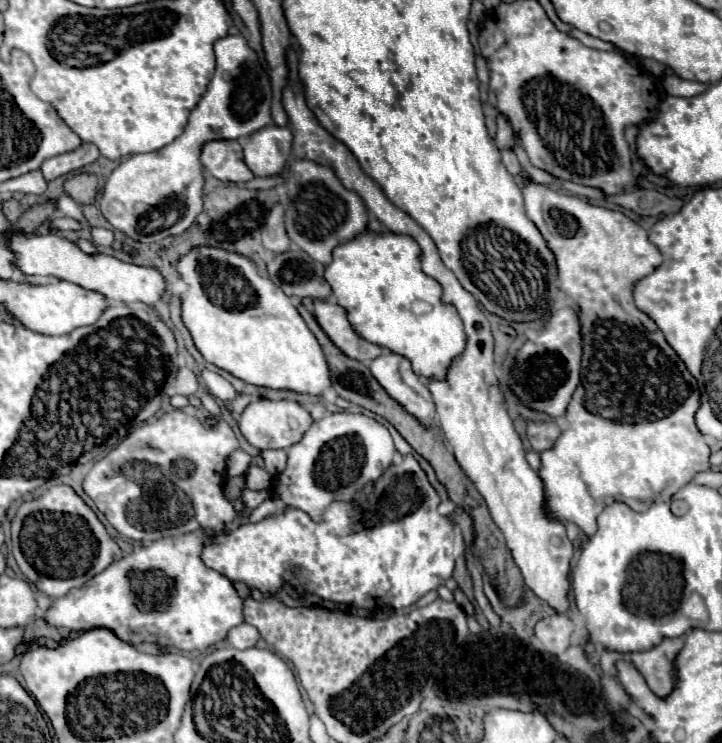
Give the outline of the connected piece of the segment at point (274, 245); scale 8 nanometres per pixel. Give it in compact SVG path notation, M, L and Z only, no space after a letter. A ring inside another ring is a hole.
M280 205L272 207L268 213L268 219L262 227L262 245L272 255L280 255L280 251L288 251L290 247L290 239L284 229L284 209Z

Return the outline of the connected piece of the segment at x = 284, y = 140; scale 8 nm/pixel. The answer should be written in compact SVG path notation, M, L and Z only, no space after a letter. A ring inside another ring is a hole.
M268 125L242 139L244 163L256 177L278 175L292 153L292 129Z

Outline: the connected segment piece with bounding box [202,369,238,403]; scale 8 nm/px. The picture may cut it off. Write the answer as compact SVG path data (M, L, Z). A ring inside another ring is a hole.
M204 369L204 371L202 371L202 379L204 379L206 387L210 389L210 393L212 393L216 399L220 399L220 401L226 403L226 401L232 401L232 399L238 397L238 393L234 391L234 387L232 387L224 377L216 375L214 371Z

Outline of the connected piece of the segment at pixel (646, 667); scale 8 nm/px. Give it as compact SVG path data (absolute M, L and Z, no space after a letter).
M664 639L658 647L644 653L636 653L634 659L628 659L640 671L650 691L660 699L668 697L672 693L672 687L676 685L674 661L682 645L684 643L680 639Z

